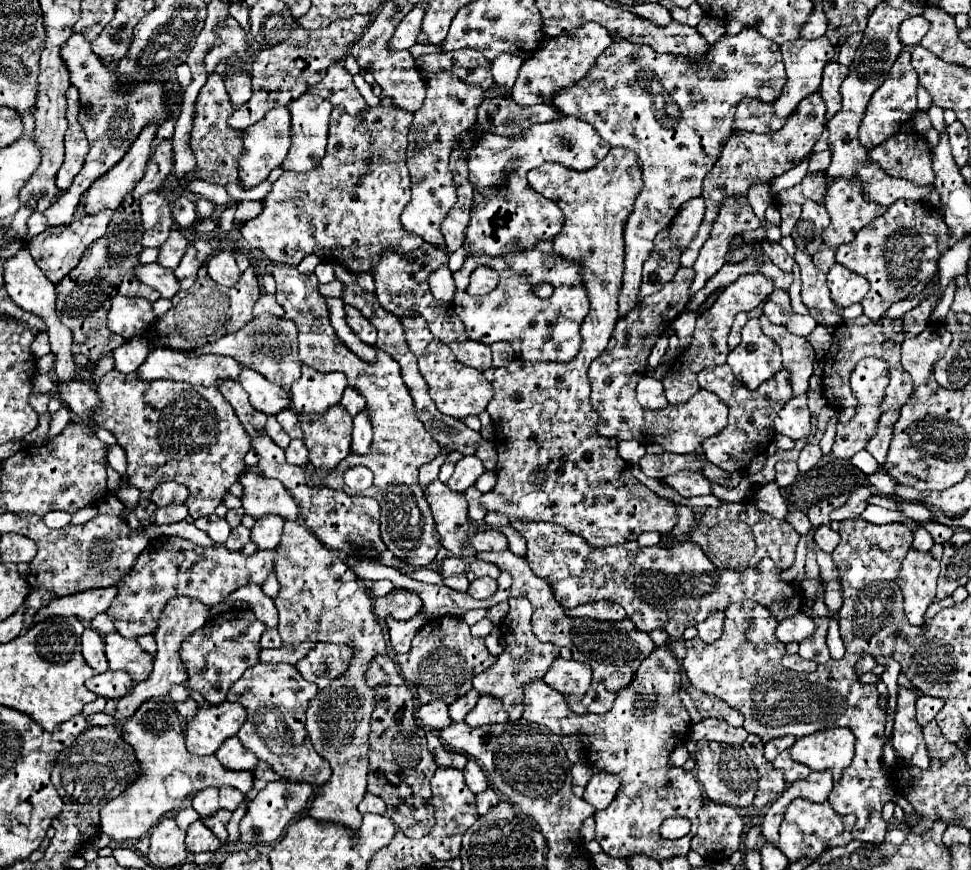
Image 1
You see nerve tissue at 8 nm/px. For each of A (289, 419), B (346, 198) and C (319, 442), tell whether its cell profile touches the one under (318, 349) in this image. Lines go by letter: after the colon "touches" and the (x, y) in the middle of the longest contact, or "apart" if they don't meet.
A: apart
B: touches (287, 264)
C: touches (338, 463)

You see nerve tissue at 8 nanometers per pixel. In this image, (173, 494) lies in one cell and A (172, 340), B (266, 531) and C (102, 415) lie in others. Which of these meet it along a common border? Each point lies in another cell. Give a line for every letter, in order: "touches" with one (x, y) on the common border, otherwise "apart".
A: apart
B: apart
C: touches (176, 482)

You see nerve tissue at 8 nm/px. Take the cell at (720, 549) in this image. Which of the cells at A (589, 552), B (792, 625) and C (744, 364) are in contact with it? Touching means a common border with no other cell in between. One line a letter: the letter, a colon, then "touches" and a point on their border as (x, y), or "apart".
A: touches (756, 564)
B: apart
C: apart

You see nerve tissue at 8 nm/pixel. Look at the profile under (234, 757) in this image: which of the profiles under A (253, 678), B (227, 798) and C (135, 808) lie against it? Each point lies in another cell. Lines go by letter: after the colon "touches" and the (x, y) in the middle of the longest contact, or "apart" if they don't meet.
A: touches (246, 747)
B: apart
C: touches (229, 768)

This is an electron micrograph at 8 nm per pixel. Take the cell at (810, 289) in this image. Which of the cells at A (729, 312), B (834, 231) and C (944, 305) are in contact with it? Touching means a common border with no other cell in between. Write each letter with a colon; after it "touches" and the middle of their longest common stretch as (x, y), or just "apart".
A: apart
B: apart
C: apart

